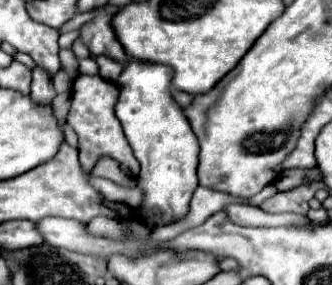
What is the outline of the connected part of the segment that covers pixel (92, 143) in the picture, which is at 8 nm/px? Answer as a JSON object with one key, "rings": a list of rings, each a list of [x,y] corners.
{"rings":[[[79,75],[73,81],[73,95],[71,95],[71,109],[67,115],[67,123],[75,129],[79,137],[79,161],[85,173],[91,173],[95,163],[101,157],[111,157],[119,163],[121,171],[129,177],[139,175],[139,161],[135,159],[119,119],[115,117],[115,105],[119,101],[119,87],[99,75]]]}

